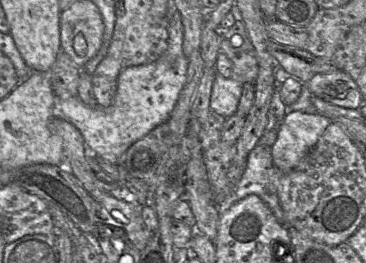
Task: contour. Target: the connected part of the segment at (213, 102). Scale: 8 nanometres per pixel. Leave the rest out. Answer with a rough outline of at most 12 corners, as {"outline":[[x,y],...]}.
{"outline":[[216,73],[210,109],[236,113],[243,84]]}

